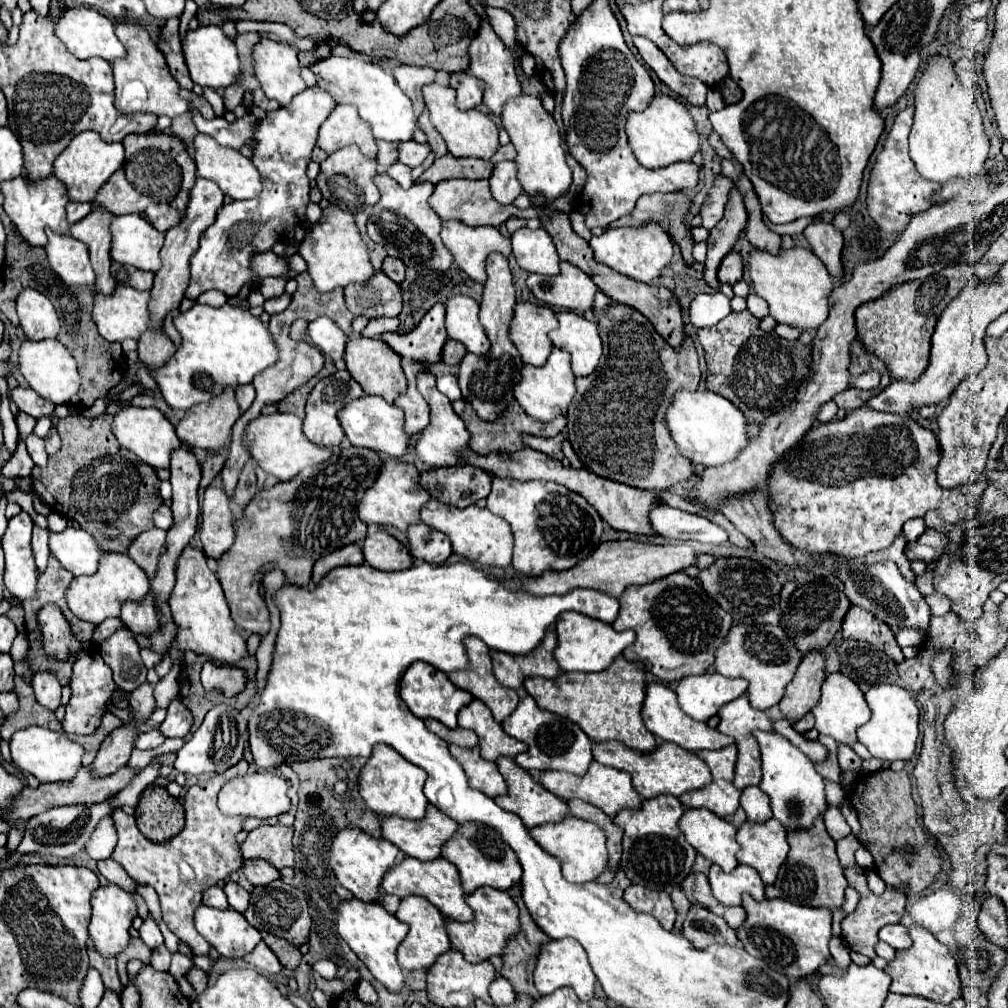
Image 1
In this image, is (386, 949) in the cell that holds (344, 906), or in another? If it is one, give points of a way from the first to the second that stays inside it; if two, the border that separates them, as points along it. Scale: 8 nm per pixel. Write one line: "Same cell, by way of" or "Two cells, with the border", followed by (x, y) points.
Same cell, by way of (382, 942)

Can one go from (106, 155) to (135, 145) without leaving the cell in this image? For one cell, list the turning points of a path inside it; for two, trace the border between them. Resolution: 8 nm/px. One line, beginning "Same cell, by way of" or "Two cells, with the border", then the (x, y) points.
Two cells, with the border (96, 194), (99, 194), (100, 188), (108, 181), (108, 178), (111, 178), (112, 174), (115, 174), (116, 170), (123, 166), (125, 148), (122, 143)

